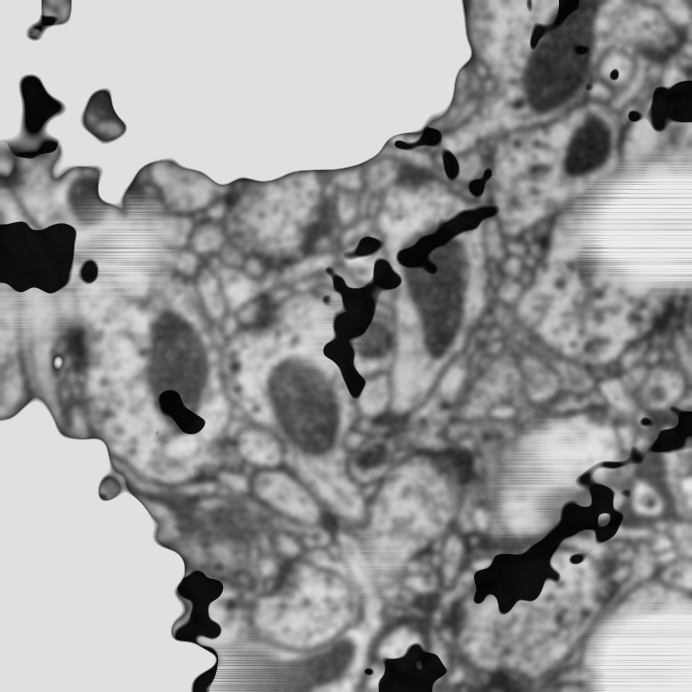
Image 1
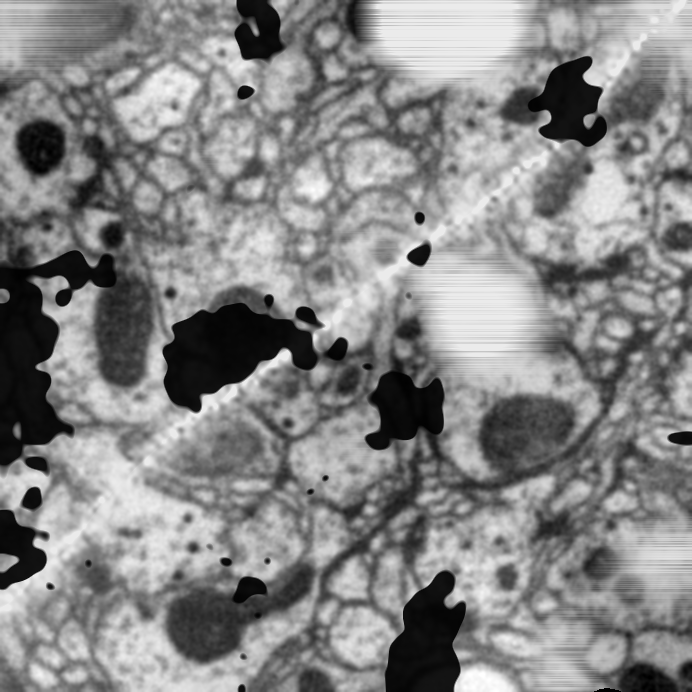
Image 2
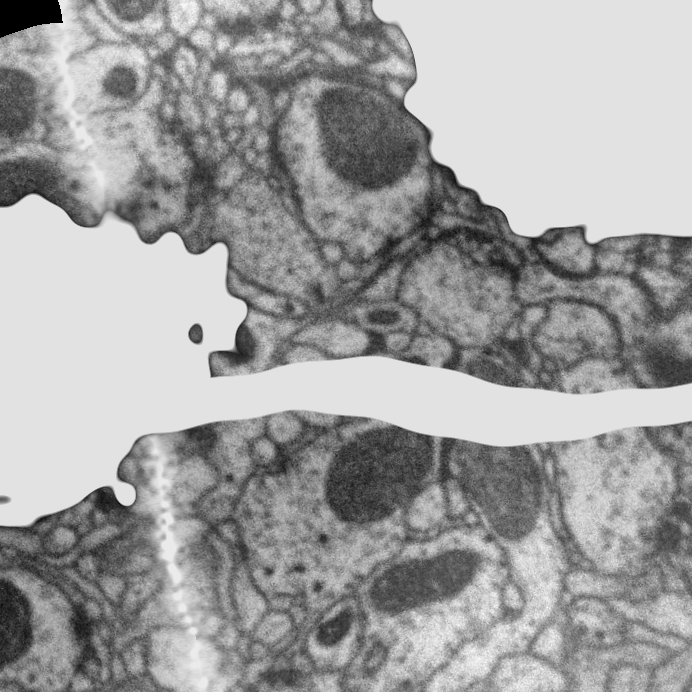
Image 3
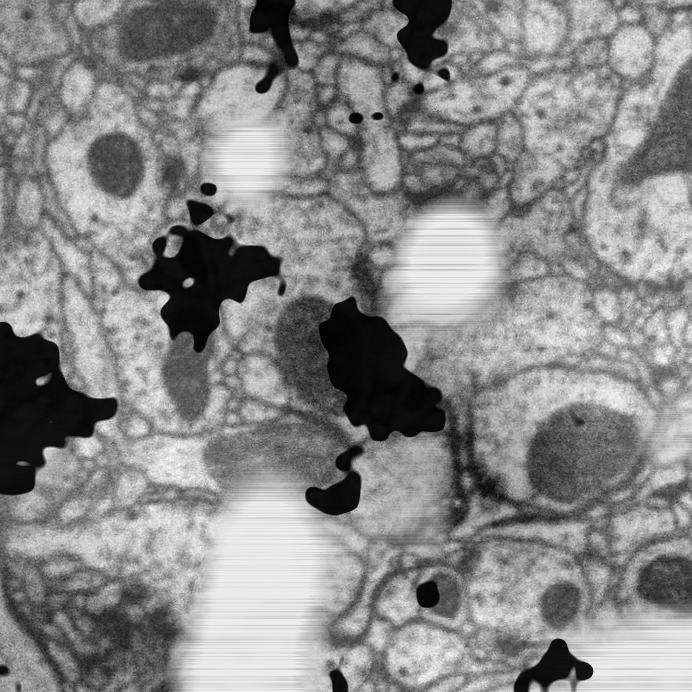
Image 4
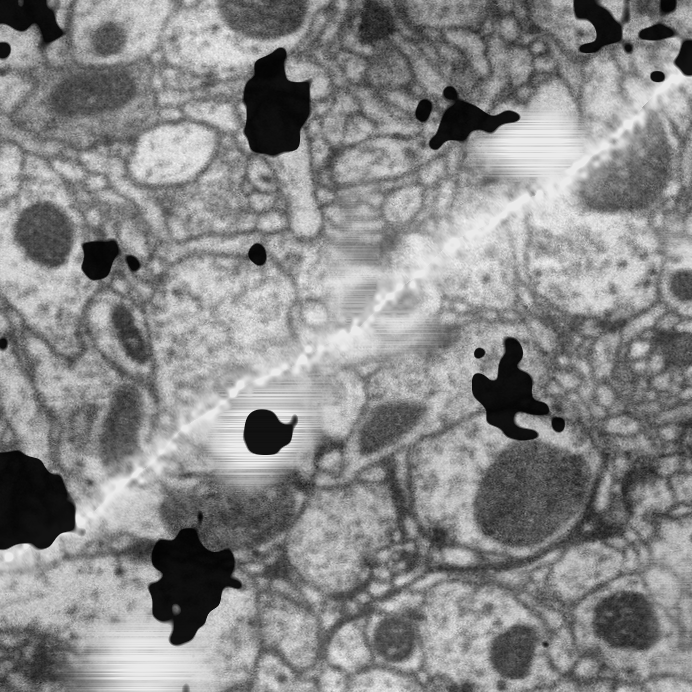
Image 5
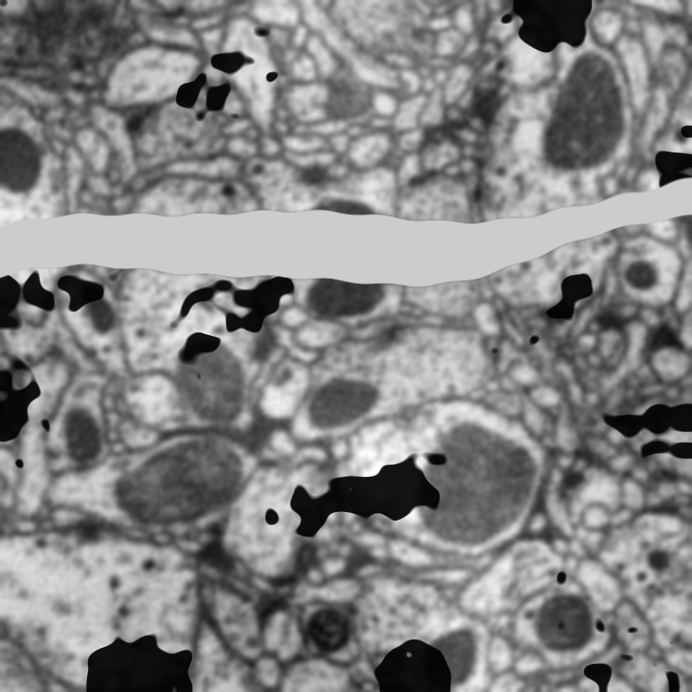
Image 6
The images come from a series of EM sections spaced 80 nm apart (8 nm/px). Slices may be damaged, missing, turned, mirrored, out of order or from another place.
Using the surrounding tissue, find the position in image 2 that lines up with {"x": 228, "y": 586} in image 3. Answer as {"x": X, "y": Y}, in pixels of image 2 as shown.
{"x": 203, "y": 164}

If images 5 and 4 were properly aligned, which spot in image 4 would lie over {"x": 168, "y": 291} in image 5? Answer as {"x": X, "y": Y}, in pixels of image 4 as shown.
{"x": 240, "y": 229}

